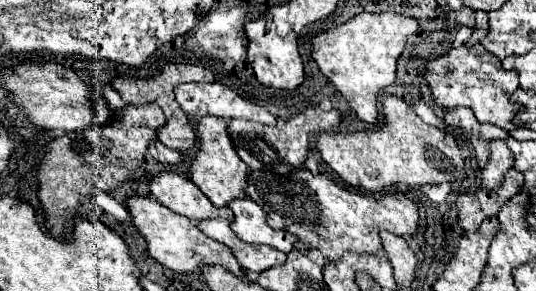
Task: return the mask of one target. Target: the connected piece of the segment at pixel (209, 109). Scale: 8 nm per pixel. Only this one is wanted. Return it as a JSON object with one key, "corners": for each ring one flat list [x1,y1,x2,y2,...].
{"corners":[[220,81,214,83,180,83,174,87,176,101,180,107,192,115,194,119,200,119,204,115,216,115,216,117,240,117,264,125,276,125,276,119,272,113,268,113,264,107,242,99,236,91,228,89]]}

